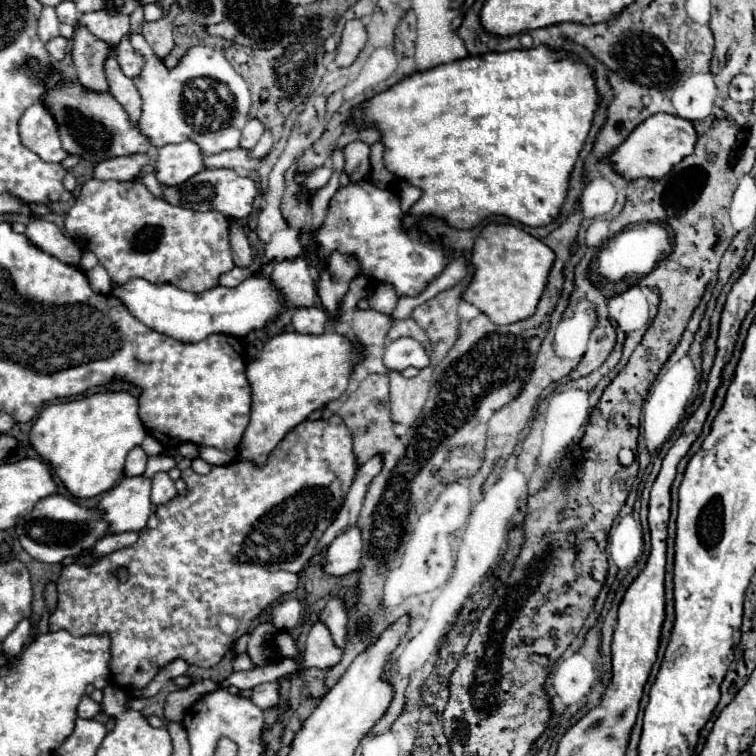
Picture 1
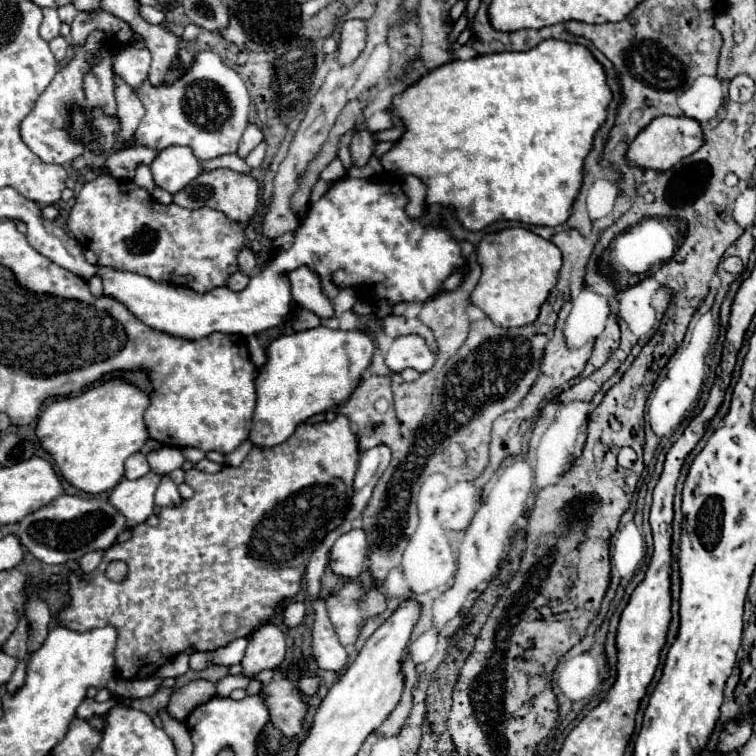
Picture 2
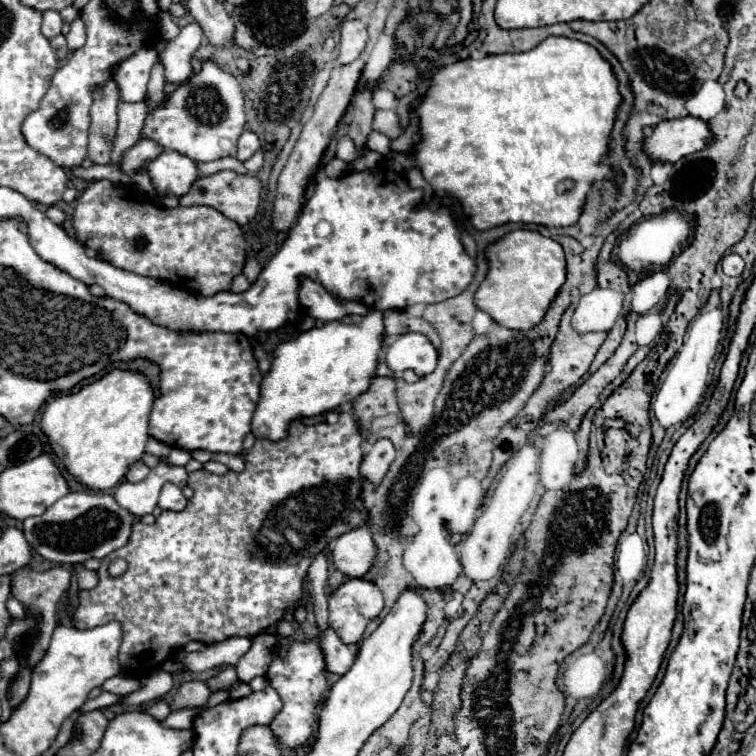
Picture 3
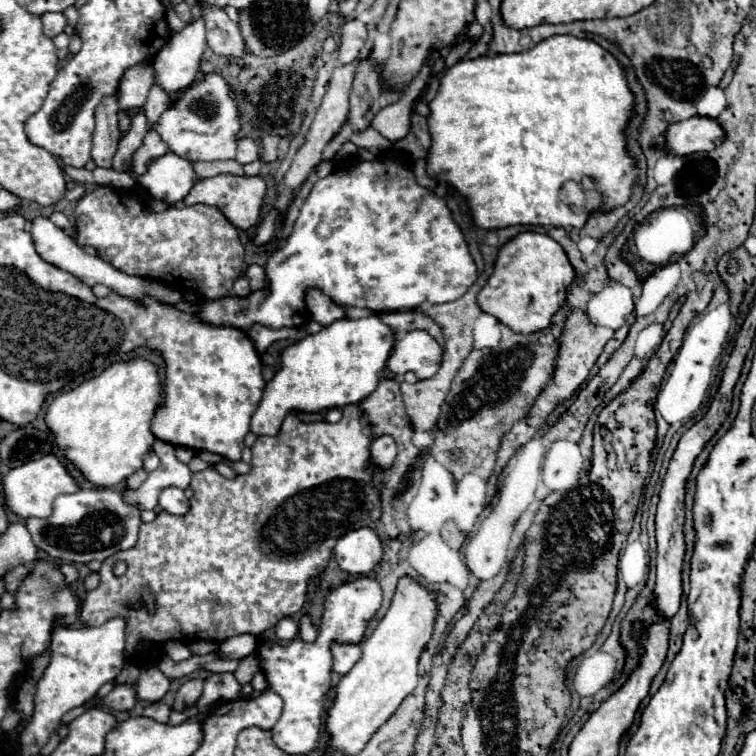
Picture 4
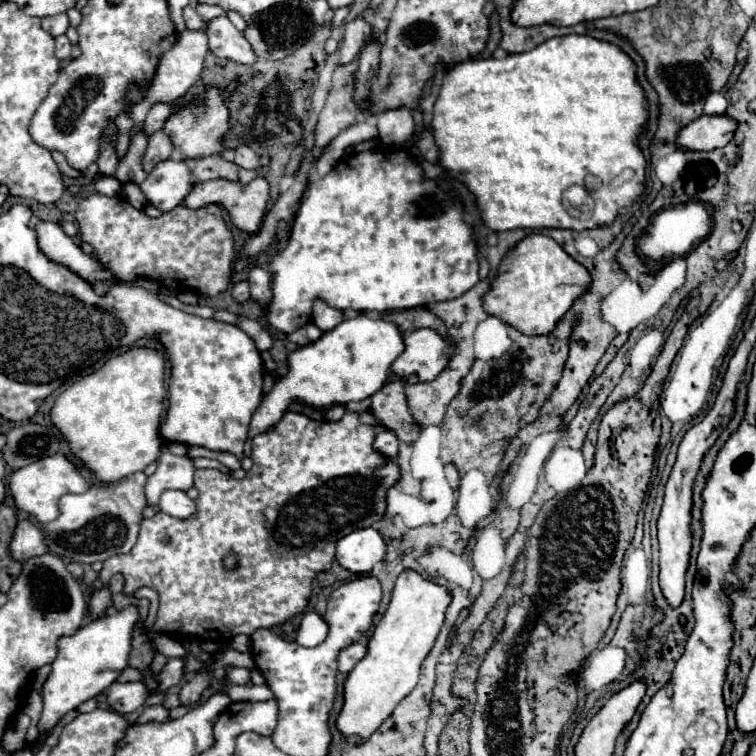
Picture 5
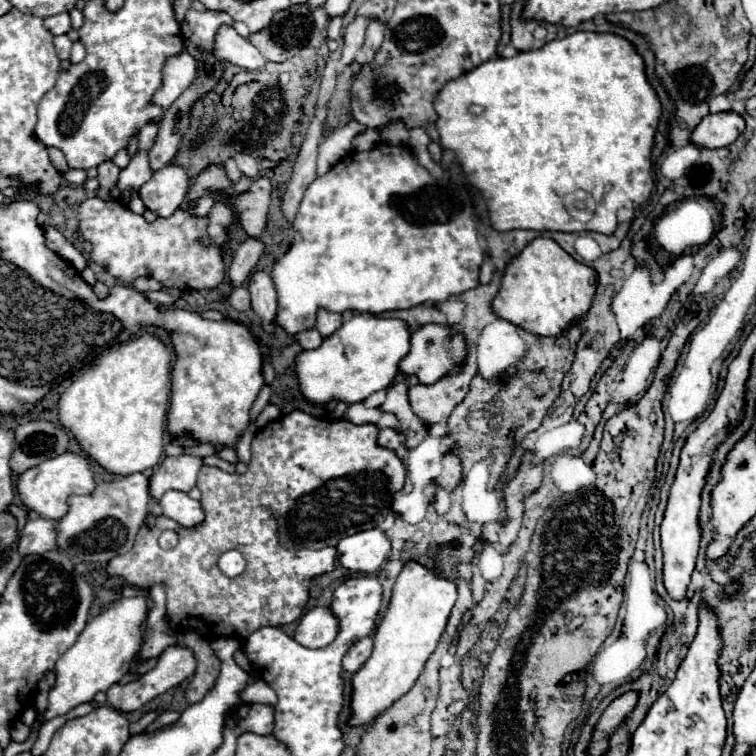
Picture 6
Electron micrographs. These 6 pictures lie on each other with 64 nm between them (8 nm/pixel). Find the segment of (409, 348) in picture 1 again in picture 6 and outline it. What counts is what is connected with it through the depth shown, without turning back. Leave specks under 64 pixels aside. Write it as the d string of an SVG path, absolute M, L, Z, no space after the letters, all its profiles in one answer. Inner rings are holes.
M426 324L410 334L410 352L400 360L398 368L402 374L416 374L420 384L434 384L446 376L454 366L462 364L466 356L466 344L462 334L454 334L448 326Z

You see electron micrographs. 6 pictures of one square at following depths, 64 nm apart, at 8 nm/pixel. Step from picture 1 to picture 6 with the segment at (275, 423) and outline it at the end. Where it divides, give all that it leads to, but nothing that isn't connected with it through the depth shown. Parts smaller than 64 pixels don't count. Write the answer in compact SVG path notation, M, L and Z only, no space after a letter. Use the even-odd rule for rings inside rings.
M354 314L332 336L314 350L296 356L296 378L300 392L314 404L340 400L346 404L362 402L370 394L384 390L398 374L398 362L408 354L408 326L396 318ZM268 402L268 406L258 414L258 418L256 418L256 428L260 430L260 428L264 428L264 426L268 426L272 420L276 420L278 416L282 416L282 410L280 410L280 406L278 404L274 404L274 402Z

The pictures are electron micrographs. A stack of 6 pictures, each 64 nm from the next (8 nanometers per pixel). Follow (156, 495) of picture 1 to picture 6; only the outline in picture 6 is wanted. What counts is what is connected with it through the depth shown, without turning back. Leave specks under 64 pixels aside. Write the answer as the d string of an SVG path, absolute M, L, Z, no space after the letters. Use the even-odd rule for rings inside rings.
M168 490L160 498L162 514L176 520L180 526L196 526L204 520L204 512L198 500L192 500L186 492Z

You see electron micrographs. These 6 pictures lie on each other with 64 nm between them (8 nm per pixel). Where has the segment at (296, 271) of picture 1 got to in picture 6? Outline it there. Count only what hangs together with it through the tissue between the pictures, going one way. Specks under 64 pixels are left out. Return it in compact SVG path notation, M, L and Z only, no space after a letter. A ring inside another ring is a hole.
M320 310L318 318L316 318L316 330L326 338L330 336L334 330L338 330L342 324L342 314L338 312L328 312L328 310Z

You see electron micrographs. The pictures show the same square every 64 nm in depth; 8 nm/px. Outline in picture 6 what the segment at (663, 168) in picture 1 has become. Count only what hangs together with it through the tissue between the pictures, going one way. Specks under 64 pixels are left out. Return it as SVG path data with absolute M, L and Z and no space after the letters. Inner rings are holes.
M736 112L708 114L690 136L690 142L700 148L724 148L732 144L744 130L744 118Z

